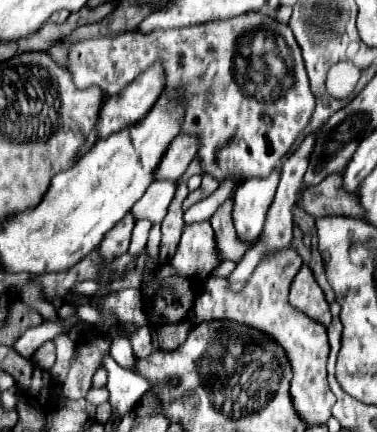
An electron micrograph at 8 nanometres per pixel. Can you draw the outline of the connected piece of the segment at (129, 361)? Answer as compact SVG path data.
M117 338L117 342L112 342L110 352L117 352L117 355L111 355L111 357L121 367L130 371L135 370L136 356L126 338Z

